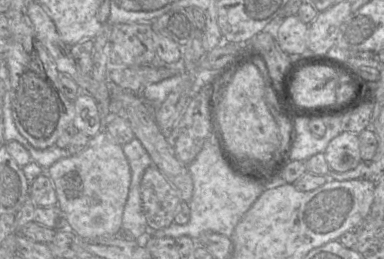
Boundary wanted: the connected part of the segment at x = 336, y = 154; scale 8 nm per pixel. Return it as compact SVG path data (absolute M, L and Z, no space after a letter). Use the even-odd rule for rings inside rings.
M342 131L334 137L324 151L330 170L345 172L362 161L358 134Z

